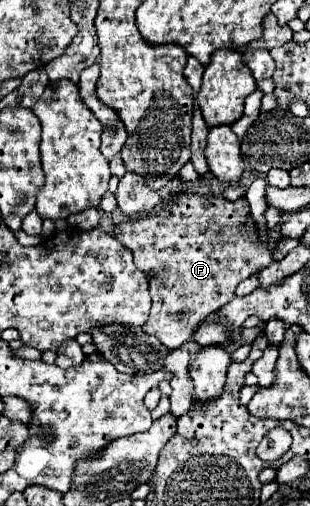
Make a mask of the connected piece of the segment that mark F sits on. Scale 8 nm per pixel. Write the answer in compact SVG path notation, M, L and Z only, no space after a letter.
M181 191L175 193L159 211L143 219L131 219L115 225L113 235L127 249L131 249L137 267L149 277L153 307L149 311L147 323L143 325L143 331L155 335L169 349L181 347L187 339L191 339L193 329L207 315L219 311L223 305L227 305L227 301L235 297L235 287L243 279L253 275L253 271L261 271L273 261L269 249L257 235L257 223L251 217L245 197L237 201L227 201L223 197L205 197Z

